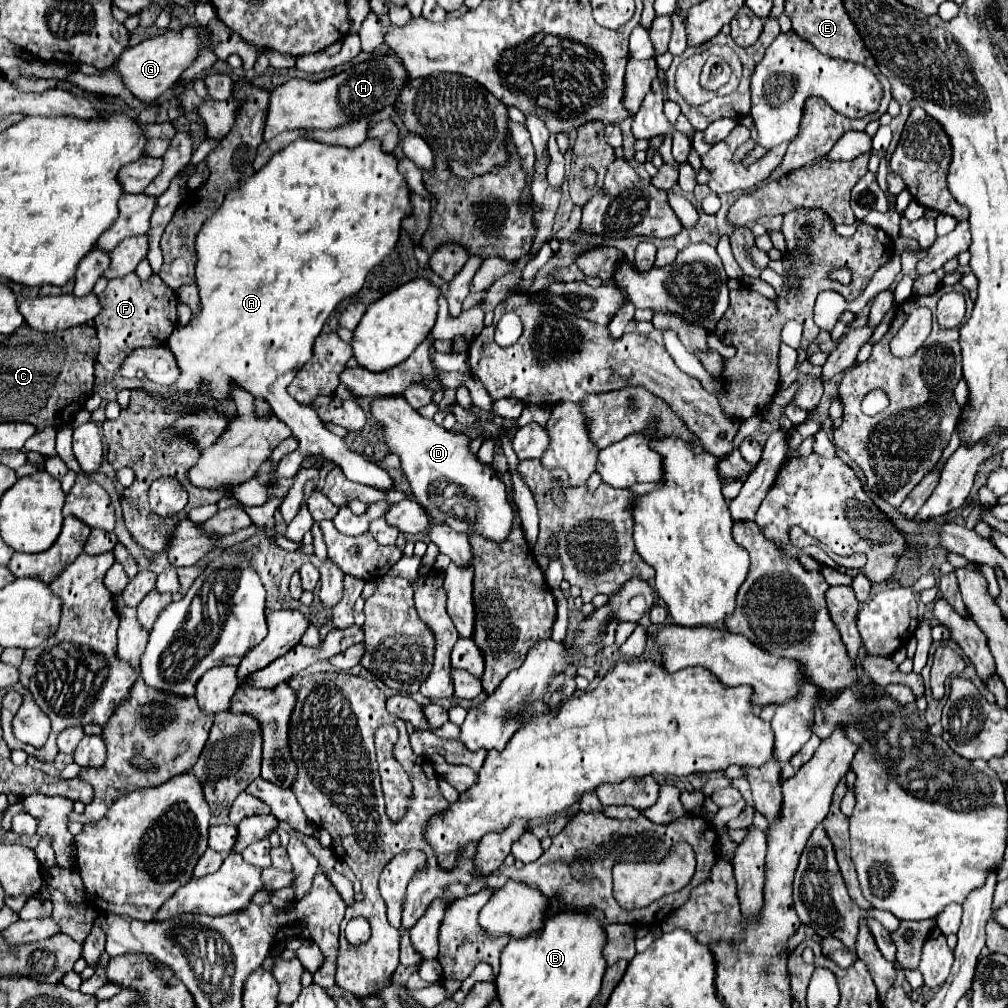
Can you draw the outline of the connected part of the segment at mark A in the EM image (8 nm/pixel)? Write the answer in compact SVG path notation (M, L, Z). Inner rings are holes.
M299 138L277 152L255 176L243 180L235 192L227 192L223 208L203 224L203 230L199 230L195 238L195 280L201 310L185 326L177 326L167 340L167 348L181 372L173 390L179 394L203 392L223 402L233 398L231 386L235 384L251 396L269 402L271 410L299 440L297 450L301 456L323 456L339 466L351 482L385 492L393 490L395 480L387 470L371 462L363 452L351 450L343 438L329 432L315 410L301 406L287 394L287 386L311 358L315 338L329 314L343 298L357 294L369 270L395 248L401 220L409 208L407 182L397 172L397 160L381 152L377 140L363 142L355 150L349 150Z

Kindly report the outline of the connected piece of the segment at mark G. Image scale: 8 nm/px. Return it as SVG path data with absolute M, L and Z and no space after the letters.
M185 28L179 32L165 32L159 34L155 38L143 40L137 46L127 48L119 60L115 60L113 70L121 76L125 88L141 102L151 102L155 98L159 98L165 90L169 90L179 78L181 74L189 68L189 64L193 64L199 56L199 28Z

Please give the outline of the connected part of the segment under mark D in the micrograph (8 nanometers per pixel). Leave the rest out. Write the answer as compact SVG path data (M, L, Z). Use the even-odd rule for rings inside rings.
M403 396L373 400L371 414L383 424L389 450L399 456L417 504L423 506L431 518L457 532L475 530L495 542L507 538L513 522L507 490L495 476L495 470L479 464L477 456L467 450L469 436L447 432L433 420L423 418Z

